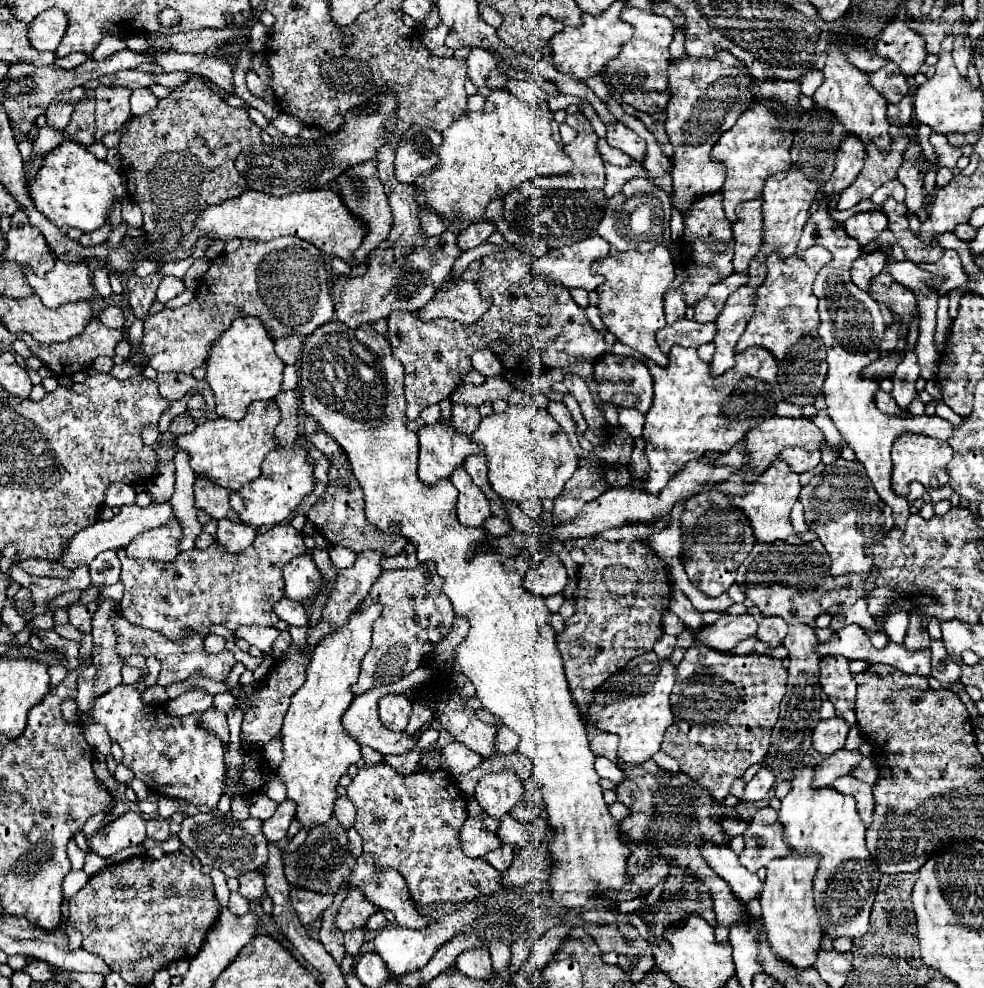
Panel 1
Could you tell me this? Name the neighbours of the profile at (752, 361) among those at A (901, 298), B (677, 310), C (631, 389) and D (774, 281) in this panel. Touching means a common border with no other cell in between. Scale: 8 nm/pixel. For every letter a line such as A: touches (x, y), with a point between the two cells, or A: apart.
A: apart
B: apart
C: touches (653, 394)
D: touches (775, 361)

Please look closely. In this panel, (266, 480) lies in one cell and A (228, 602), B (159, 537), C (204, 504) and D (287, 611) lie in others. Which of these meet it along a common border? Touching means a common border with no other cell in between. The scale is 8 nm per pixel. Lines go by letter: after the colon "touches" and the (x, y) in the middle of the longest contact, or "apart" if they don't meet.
A: touches (272, 525)
B: apart
C: touches (233, 509)
D: apart

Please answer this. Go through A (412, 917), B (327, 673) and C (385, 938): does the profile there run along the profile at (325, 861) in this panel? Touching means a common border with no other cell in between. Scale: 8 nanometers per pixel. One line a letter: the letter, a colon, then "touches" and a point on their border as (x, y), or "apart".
A: touches (351, 870)
B: touches (322, 823)
C: apart

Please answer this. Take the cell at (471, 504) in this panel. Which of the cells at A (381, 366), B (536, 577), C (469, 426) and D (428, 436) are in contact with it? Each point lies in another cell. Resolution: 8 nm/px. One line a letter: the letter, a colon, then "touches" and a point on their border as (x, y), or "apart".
A: touches (455, 506)
B: apart
C: apart
D: touches (455, 469)

